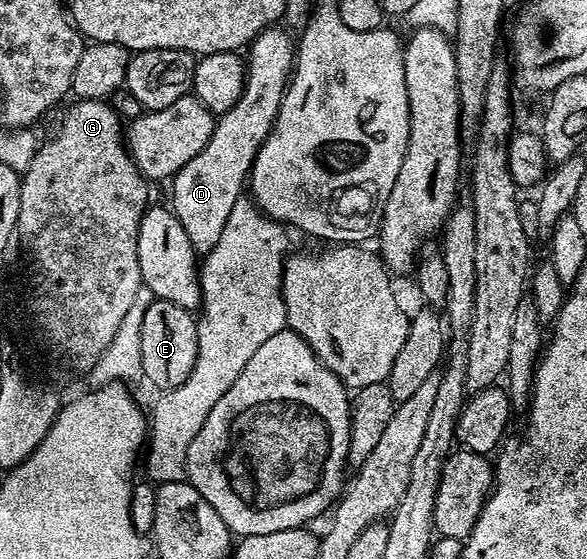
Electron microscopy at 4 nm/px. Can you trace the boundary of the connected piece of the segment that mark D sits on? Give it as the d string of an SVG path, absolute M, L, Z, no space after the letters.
M274 26L263 30L254 39L247 50L249 56L246 55L245 58L247 83L243 86L237 104L233 104L229 112L216 117L209 144L204 150L197 152L197 156L193 156L193 160L189 160L189 164L185 164L185 168L181 168L175 173L174 178L170 179L170 209L177 216L181 228L185 228L185 236L189 236L196 255L205 256L217 244L217 239L225 228L225 220L229 220L229 212L233 212L233 204L237 204L237 200L244 193L245 183L248 181L257 152L273 128L275 117L281 108L283 93L287 91L293 73L295 44L288 34L290 35L286 29Z

